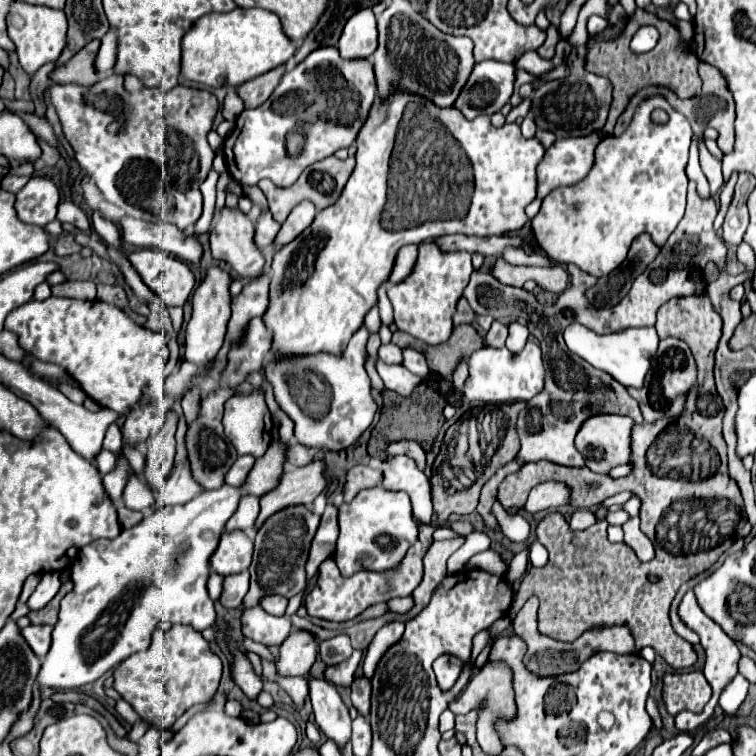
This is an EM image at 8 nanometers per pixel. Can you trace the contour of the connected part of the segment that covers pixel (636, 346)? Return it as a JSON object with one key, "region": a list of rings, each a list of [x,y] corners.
{"region":[[[570,324],[564,330],[564,340],[566,340],[566,346],[574,354],[582,356],[594,368],[600,368],[600,370],[608,372],[620,384],[632,386],[632,388],[642,388],[642,384],[646,380],[646,374],[652,368],[650,356],[656,354],[658,342],[660,342],[654,328],[630,328],[630,330],[624,330],[624,332],[614,332],[614,334],[600,336],[600,334],[594,334],[592,330],[588,330],[582,324]]]}

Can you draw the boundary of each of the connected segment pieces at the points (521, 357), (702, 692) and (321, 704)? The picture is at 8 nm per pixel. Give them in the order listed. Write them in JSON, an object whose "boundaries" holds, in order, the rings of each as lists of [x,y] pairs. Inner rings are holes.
{"boundaries":[[[[528,342],[526,348],[514,356],[506,348],[482,348],[476,350],[470,360],[470,376],[464,384],[464,396],[468,400],[478,400],[478,402],[488,402],[488,404],[512,404],[518,400],[532,400],[538,392],[544,388],[544,362],[542,362],[542,350],[536,342]]],[[[668,672],[664,674],[662,698],[668,714],[676,716],[684,708],[690,712],[702,712],[712,692],[708,690],[708,682],[704,674],[684,674],[684,672]]],[[[312,678],[310,700],[314,706],[314,718],[320,732],[332,742],[336,742],[340,750],[344,750],[352,736],[352,718],[338,694],[338,688],[328,680]]]]}

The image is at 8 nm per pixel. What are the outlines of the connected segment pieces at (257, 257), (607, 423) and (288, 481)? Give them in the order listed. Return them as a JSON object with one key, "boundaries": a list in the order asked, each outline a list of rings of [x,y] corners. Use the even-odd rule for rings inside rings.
{"boundaries":[[[[224,208],[218,218],[216,224],[210,230],[210,248],[212,248],[212,256],[216,260],[224,260],[230,264],[230,268],[234,272],[238,272],[244,280],[254,280],[256,276],[264,274],[264,256],[262,250],[254,244],[254,222],[250,220],[250,216],[242,214],[238,208],[236,210],[228,210]]],[[[602,414],[588,418],[576,436],[576,448],[584,456],[586,466],[592,472],[608,474],[612,468],[620,464],[628,464],[632,456],[632,428],[634,428],[634,420],[628,416]]],[[[314,460],[304,468],[286,470],[278,486],[260,498],[260,516],[256,520],[256,528],[260,528],[268,516],[272,516],[274,512],[286,506],[294,506],[294,504],[310,506],[314,498],[326,488],[328,488],[328,478],[326,478],[324,460]]]]}

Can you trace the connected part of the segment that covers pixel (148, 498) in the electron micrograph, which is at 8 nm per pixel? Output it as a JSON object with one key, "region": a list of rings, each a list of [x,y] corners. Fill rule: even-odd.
{"region":[[[132,474],[126,484],[126,490],[124,490],[124,504],[132,510],[148,510],[156,504],[156,492],[150,492],[150,486],[142,484]]]}

